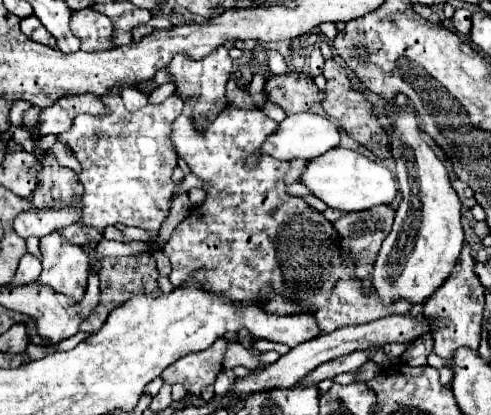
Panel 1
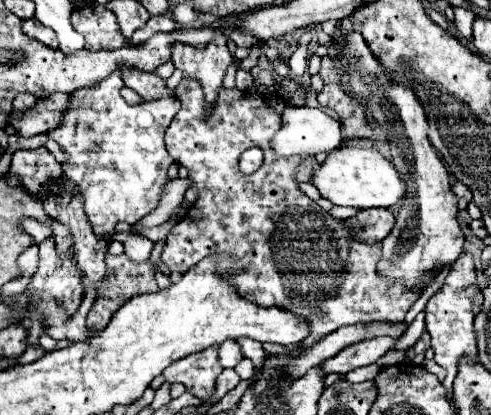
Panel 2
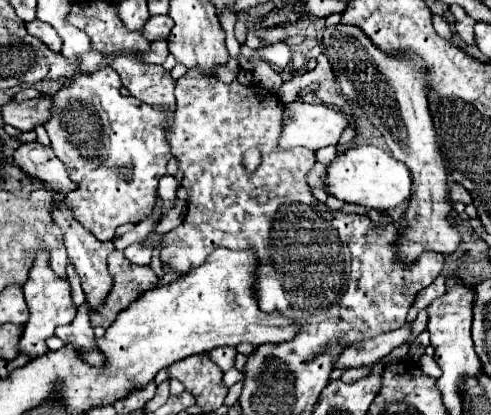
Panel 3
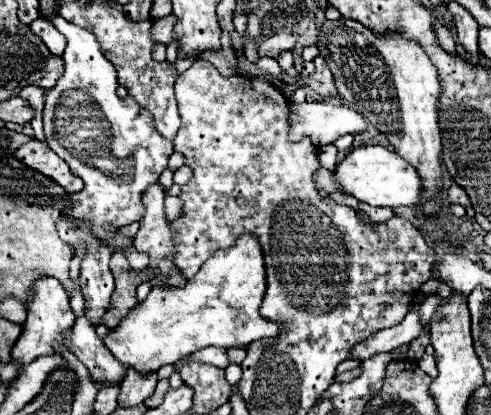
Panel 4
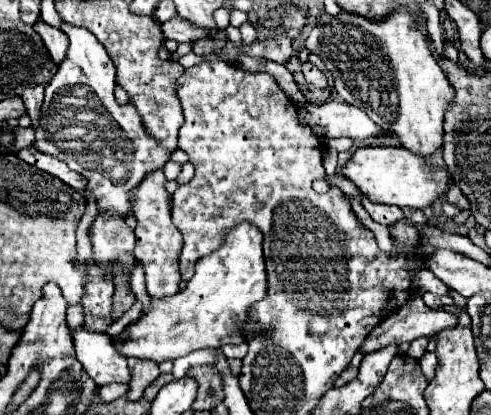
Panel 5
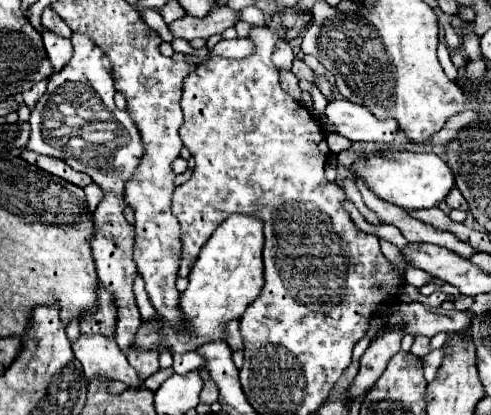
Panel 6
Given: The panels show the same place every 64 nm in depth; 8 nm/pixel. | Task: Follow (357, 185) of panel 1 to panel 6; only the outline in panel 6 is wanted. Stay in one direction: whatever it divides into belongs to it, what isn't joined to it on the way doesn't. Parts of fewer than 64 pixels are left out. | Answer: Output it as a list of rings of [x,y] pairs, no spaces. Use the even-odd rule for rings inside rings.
[[[376,152],[370,158],[358,158],[352,164],[352,174],[362,180],[378,198],[396,204],[404,210],[420,210],[438,206],[454,188],[454,176],[444,160],[432,152]]]

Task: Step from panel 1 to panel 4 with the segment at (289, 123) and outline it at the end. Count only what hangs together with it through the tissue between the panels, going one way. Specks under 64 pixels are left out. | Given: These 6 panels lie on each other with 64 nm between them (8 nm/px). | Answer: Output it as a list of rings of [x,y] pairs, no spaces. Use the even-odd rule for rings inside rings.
[[[290,102],[288,140],[310,138],[316,148],[332,144],[344,134],[360,134],[368,122],[346,104],[332,102]]]

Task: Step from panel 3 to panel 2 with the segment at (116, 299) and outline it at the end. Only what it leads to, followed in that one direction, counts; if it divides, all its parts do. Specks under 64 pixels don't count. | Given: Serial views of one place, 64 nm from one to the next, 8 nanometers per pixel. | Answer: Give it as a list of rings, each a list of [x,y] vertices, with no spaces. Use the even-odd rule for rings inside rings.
[[[106,256],[106,268],[108,268],[108,276],[104,278],[104,284],[100,284],[100,292],[98,292],[98,300],[92,306],[92,310],[88,312],[88,328],[90,330],[104,330],[106,324],[110,322],[112,314],[130,298],[142,294],[142,292],[158,292],[156,280],[154,280],[154,266],[150,260],[146,262],[132,262],[128,256]]]

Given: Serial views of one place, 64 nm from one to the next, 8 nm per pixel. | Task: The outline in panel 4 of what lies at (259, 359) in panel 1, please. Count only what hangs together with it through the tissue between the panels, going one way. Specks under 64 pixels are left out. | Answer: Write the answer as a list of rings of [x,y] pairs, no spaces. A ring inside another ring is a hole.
[[[206,348],[206,350],[200,350],[200,352],[194,352],[192,356],[184,358],[186,360],[200,360],[200,362],[208,362],[208,364],[214,364],[218,368],[226,368],[230,364],[230,358],[226,354],[226,348]]]

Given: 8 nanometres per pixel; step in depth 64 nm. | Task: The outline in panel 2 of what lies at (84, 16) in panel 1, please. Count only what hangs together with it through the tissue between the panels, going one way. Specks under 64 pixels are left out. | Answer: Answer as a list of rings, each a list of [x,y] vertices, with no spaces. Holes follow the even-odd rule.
[[[84,2],[72,10],[72,28],[84,36],[86,50],[116,50],[128,46],[128,40],[124,40],[120,34],[116,16],[96,2]]]

